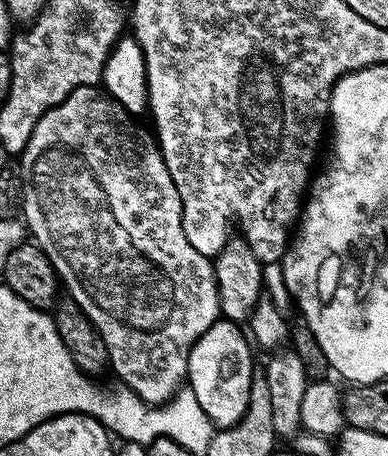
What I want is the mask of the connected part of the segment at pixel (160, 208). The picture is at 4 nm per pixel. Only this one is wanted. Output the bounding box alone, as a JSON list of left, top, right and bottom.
[19,87,222,405]

